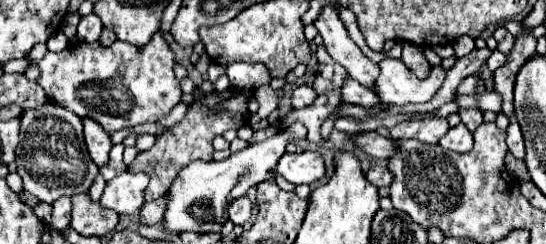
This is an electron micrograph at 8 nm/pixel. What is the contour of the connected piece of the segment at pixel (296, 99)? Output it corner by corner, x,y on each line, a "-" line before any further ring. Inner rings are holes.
300,85
292,91
292,107
294,109
302,109
302,107
308,107
312,105
312,101
316,99
316,93
308,87
308,85

